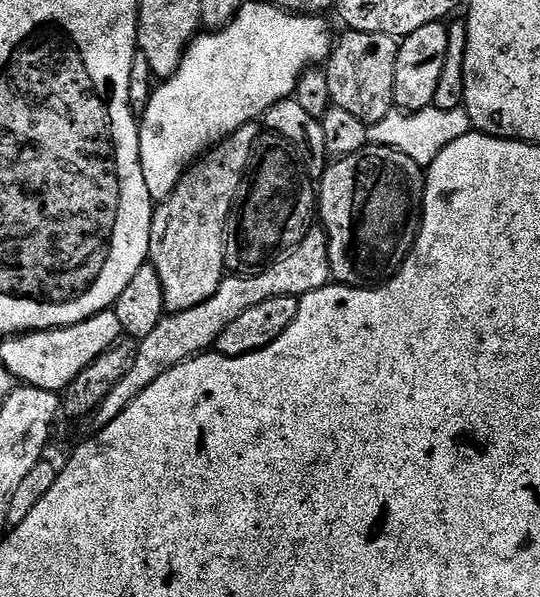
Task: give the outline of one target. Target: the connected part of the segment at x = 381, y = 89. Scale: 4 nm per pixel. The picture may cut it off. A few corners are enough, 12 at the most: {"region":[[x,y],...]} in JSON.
{"region":[[343,33],[323,69],[331,107],[365,126],[393,111],[398,40]]}

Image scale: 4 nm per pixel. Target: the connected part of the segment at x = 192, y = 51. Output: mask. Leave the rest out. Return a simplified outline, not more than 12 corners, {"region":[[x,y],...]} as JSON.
{"region":[[245,3],[153,87],[159,202],[330,52],[319,15]]}

